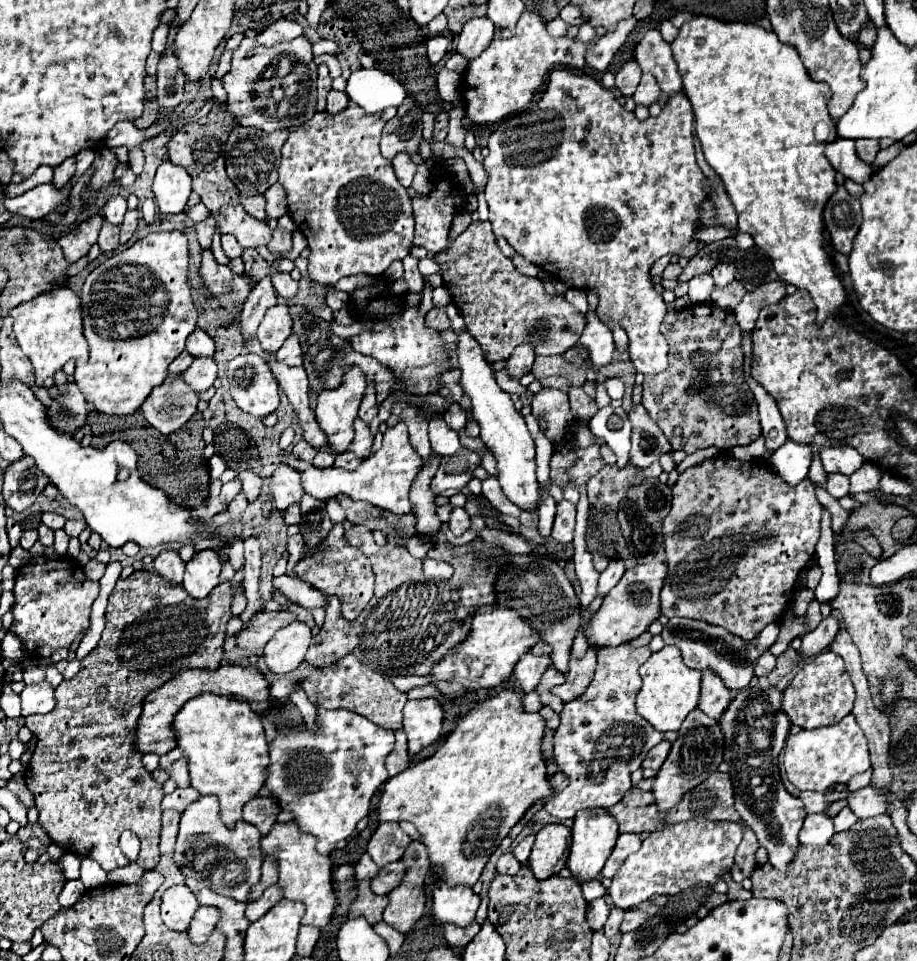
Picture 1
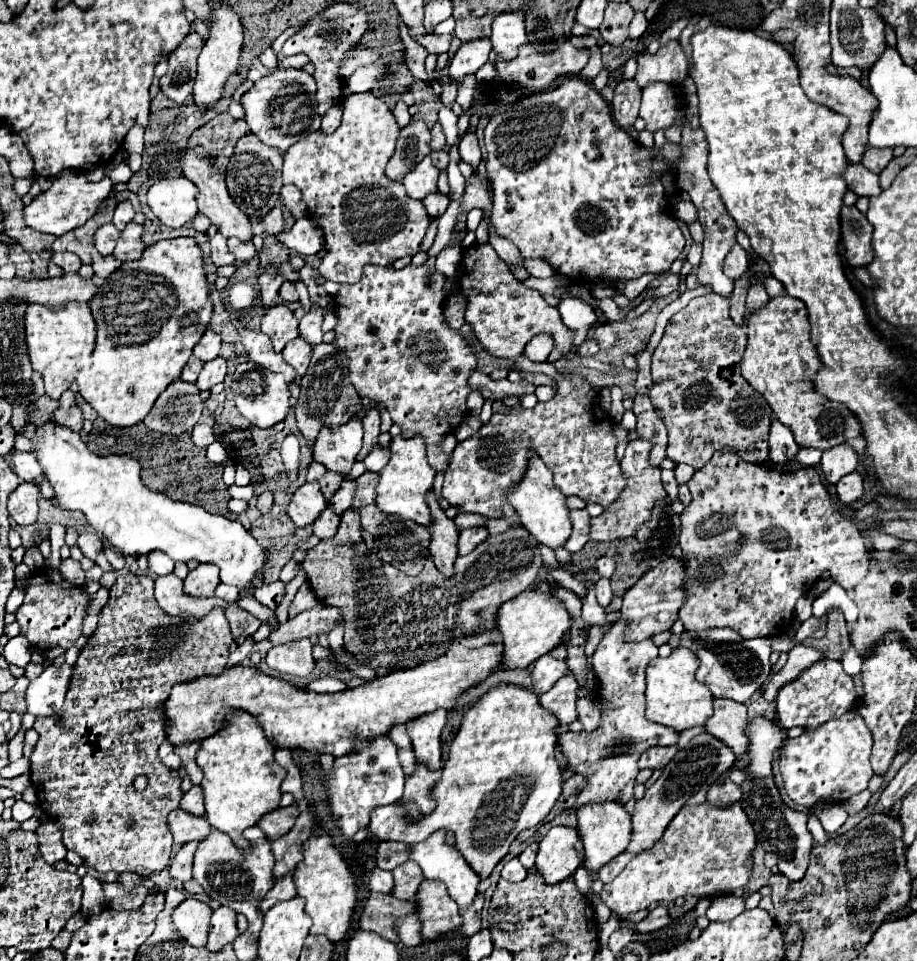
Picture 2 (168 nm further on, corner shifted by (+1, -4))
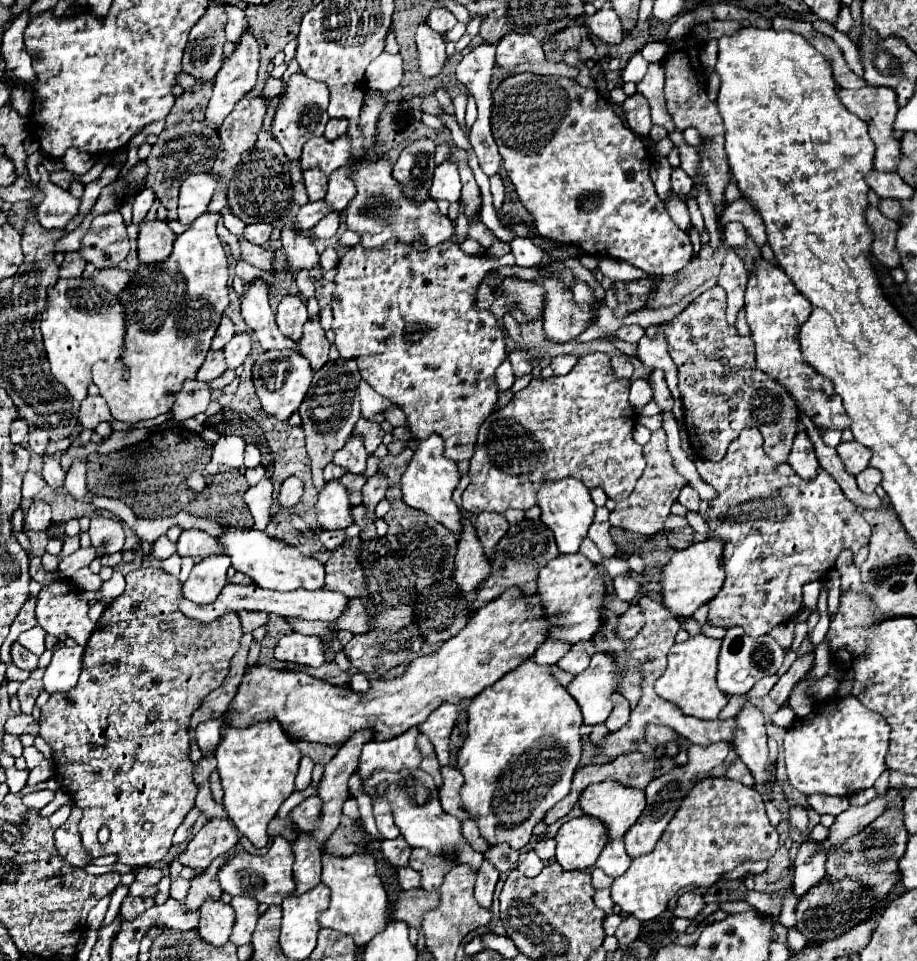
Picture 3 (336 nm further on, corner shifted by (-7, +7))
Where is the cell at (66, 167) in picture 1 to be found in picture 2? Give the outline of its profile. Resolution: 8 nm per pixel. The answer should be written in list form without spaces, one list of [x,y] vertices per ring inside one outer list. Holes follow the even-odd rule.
[[[62,172],[62,176],[54,178],[52,186],[44,194],[36,196],[28,204],[28,208],[24,208],[24,220],[30,228],[34,228],[38,232],[62,236],[70,230],[86,224],[86,220],[92,218],[98,212],[100,204],[108,198],[106,188],[108,188],[108,194],[110,194],[110,190],[112,190],[110,178],[108,178],[108,186],[106,186],[106,182],[98,182],[98,184],[88,182],[84,172]]]

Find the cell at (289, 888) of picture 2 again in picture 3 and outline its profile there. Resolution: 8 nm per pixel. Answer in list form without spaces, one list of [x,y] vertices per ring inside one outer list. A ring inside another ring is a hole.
[[[302,833],[294,843],[292,843],[292,851],[296,855],[294,861],[294,881],[296,881],[296,891],[298,895],[310,891],[312,887],[316,887],[320,883],[320,855],[322,849],[318,847],[318,843]]]

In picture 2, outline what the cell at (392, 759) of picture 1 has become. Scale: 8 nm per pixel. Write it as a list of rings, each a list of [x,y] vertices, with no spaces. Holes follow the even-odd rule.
[[[418,764],[414,776],[406,778],[404,796],[406,796],[406,798],[412,798],[412,800],[420,806],[420,810],[422,810],[424,814],[432,814],[432,810],[434,810],[434,806],[436,806],[436,802],[430,800],[430,792],[432,792],[434,784],[440,780],[440,776],[442,776],[440,770],[430,772],[424,764]]]

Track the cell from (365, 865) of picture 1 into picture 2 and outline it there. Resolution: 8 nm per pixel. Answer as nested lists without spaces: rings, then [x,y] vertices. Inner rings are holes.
[[[374,868],[370,874],[366,874],[364,878],[368,878],[368,884],[370,884],[370,890],[374,892],[384,892],[384,894],[390,894],[392,888],[394,888],[394,876],[392,872],[384,872],[380,868]]]

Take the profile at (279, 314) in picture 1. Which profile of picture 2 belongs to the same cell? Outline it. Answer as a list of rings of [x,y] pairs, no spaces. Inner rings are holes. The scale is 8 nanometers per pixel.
[[[286,304],[272,306],[264,316],[262,316],[262,332],[266,332],[274,344],[276,352],[282,352],[284,346],[298,338],[298,320],[294,318],[292,310]]]

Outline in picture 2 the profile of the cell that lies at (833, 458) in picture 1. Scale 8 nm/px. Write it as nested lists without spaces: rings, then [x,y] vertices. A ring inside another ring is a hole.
[[[848,444],[834,446],[834,448],[830,448],[830,450],[826,450],[822,454],[820,466],[824,470],[826,480],[830,484],[836,484],[842,476],[846,476],[846,474],[856,470],[856,466],[858,466],[858,454]]]

